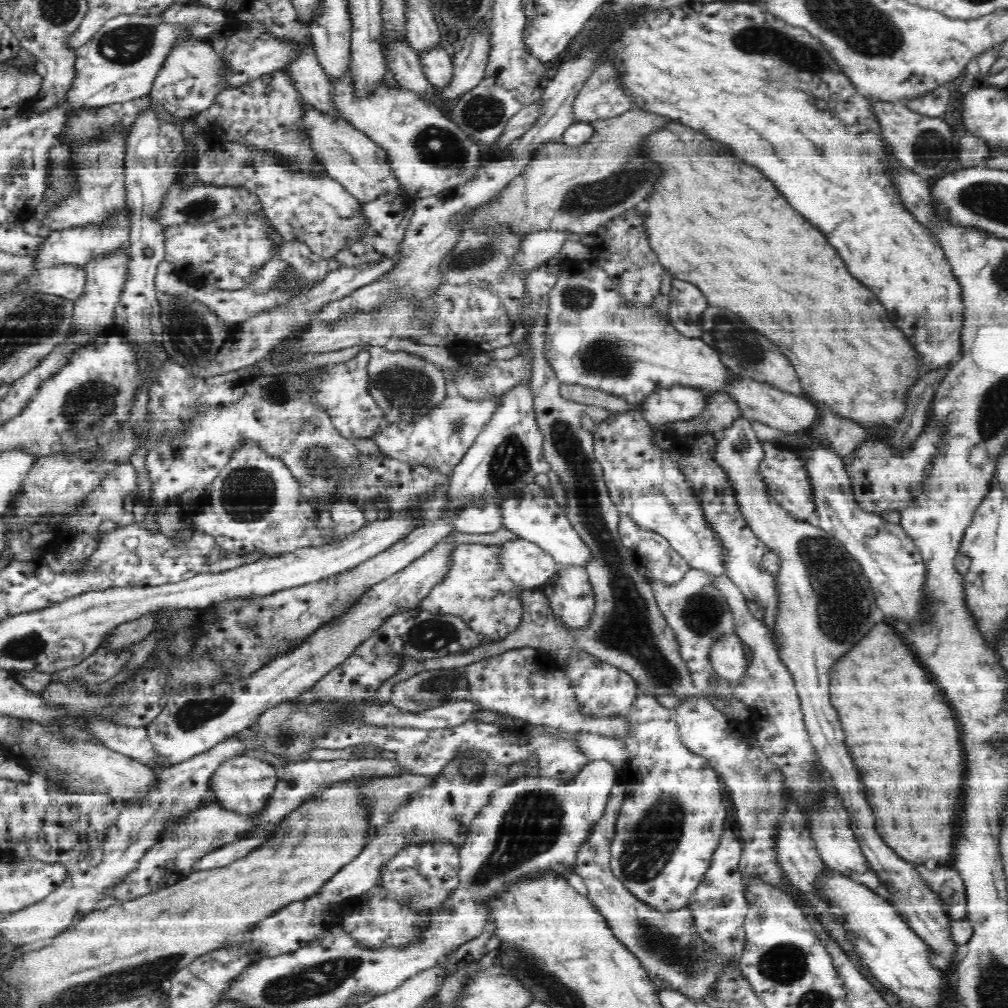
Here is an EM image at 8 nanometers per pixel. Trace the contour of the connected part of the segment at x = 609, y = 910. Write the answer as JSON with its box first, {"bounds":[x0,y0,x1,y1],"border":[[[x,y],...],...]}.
{"bounds":[574,773,742,1004],"border":[[[624,773],[619,775],[619,780],[612,788],[602,820],[594,826],[592,836],[578,850],[578,864],[574,873],[589,887],[587,897],[603,914],[614,936],[640,959],[648,974],[658,980],[661,987],[680,993],[692,1001],[708,1004],[720,1002],[721,978],[726,977],[726,974],[742,978],[738,958],[733,954],[725,954],[721,947],[713,946],[712,942],[698,934],[696,918],[689,903],[686,906],[671,907],[670,910],[658,910],[656,906],[630,893],[612,872],[611,844],[628,793],[623,776]]]}

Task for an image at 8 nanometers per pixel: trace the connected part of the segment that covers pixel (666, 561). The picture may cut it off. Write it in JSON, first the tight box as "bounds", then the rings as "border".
{"bounds":[619,516,690,582],"border":[[[628,516],[621,517],[619,533],[624,546],[633,551],[635,559],[641,561],[645,574],[652,578],[676,582],[690,567],[667,538],[636,524]]]}

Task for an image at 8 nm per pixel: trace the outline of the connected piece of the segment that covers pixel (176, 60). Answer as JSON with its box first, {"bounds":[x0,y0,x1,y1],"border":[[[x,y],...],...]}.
{"bounds":[149,39,234,121],"border":[[[193,39],[183,42],[166,59],[149,95],[172,117],[194,121],[214,104],[220,92],[231,87],[229,81],[234,71],[230,63],[207,41]]]}

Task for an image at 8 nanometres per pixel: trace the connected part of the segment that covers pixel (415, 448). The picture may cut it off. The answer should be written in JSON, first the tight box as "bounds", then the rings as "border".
{"bounds":[377,380,505,476],"border":[[[454,380],[446,382],[446,396],[440,405],[426,417],[414,424],[387,424],[378,436],[377,445],[392,459],[410,465],[420,465],[438,471],[441,475],[449,476],[455,466],[465,457],[468,449],[476,442],[482,429],[500,412],[504,404],[505,394],[498,394],[492,398],[478,398],[472,400],[460,394]]]}

